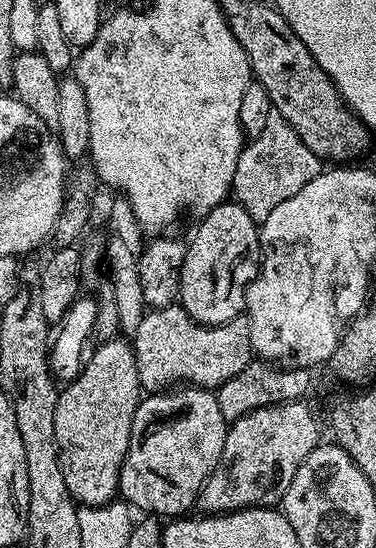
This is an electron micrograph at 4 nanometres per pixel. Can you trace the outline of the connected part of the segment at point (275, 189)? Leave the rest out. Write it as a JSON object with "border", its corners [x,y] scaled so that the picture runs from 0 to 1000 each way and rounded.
{"border":[[[721,204],[713,232],[702,232],[702,239],[691,239],[691,246],[673,252],[633,286],[620,358],[676,405],[702,405],[734,378],[745,378],[745,370],[755,370],[755,363],[787,356],[809,334],[846,321],[846,301],[851,288],[819,270],[809,254],[798,254],[790,239],[739,204]]]}

